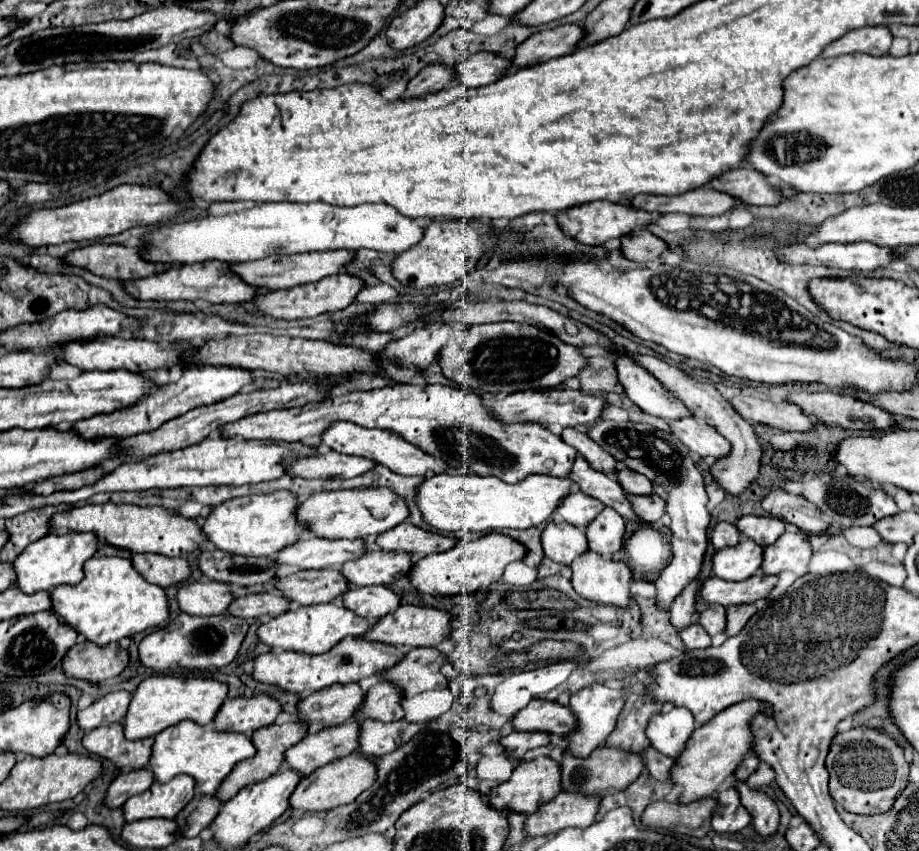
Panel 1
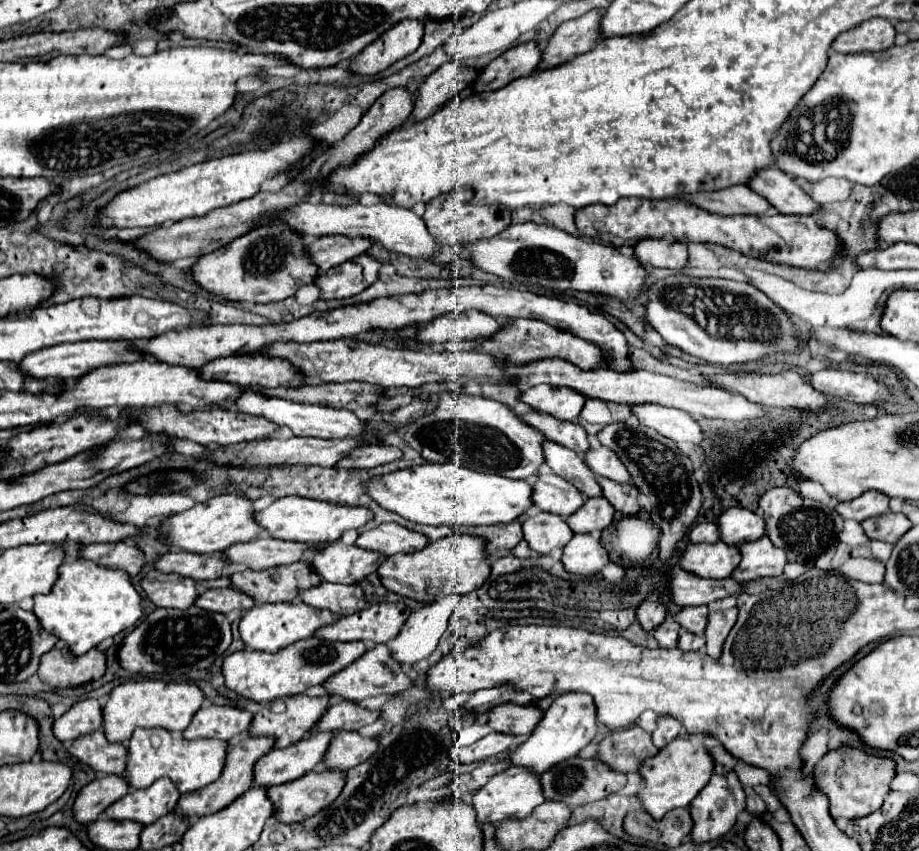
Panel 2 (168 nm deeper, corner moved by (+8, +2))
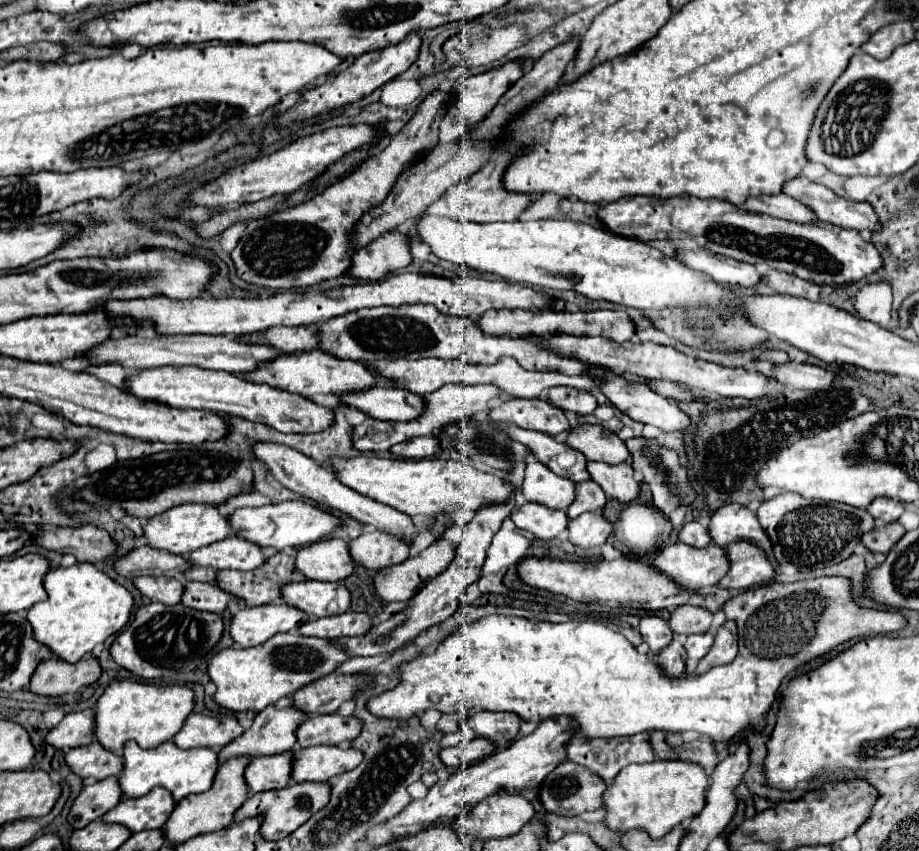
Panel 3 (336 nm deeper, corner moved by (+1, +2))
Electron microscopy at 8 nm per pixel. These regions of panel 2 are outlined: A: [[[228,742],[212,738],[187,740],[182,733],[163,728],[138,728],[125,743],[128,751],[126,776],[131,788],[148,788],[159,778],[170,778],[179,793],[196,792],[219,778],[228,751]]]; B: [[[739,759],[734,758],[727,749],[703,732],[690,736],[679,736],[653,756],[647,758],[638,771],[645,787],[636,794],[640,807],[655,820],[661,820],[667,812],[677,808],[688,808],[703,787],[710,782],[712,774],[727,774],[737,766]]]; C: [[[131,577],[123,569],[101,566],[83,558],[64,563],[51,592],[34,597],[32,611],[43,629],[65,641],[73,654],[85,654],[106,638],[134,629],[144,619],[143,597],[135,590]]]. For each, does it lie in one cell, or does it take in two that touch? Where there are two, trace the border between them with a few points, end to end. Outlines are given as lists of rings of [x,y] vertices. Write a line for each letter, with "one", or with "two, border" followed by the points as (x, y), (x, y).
A: one
B: two, border (710, 738), (705, 742), (705, 745), (714, 762), (714, 773)
C: one

